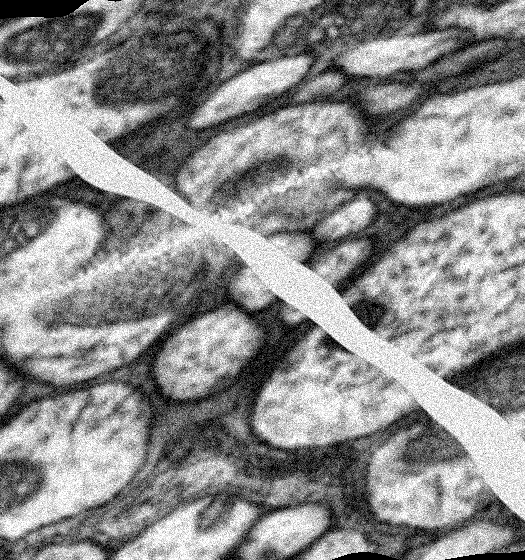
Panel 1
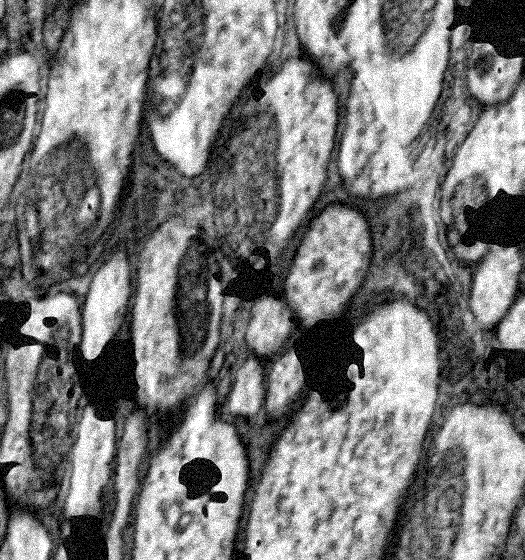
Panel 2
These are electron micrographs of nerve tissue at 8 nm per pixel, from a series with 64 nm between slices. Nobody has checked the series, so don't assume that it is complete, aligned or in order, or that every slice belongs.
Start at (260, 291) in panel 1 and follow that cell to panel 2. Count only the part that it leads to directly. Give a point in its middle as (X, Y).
(271, 324)

